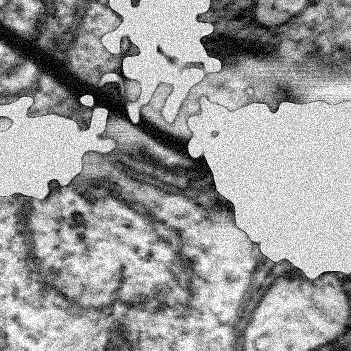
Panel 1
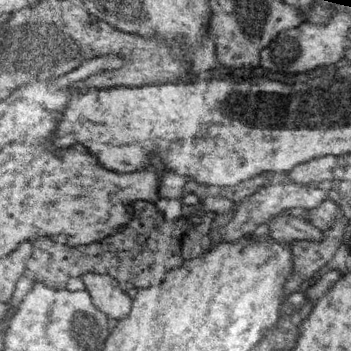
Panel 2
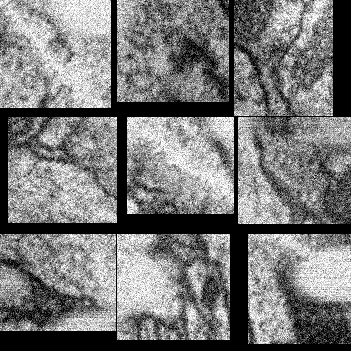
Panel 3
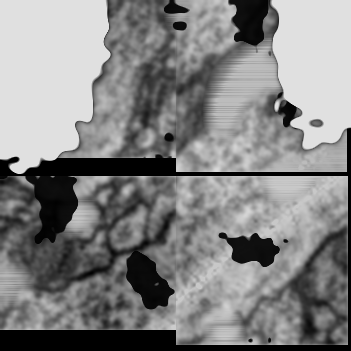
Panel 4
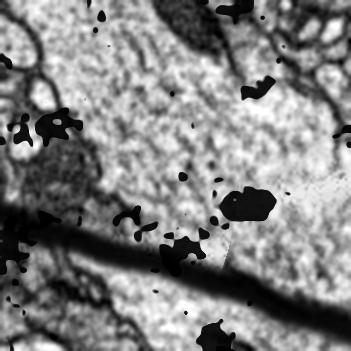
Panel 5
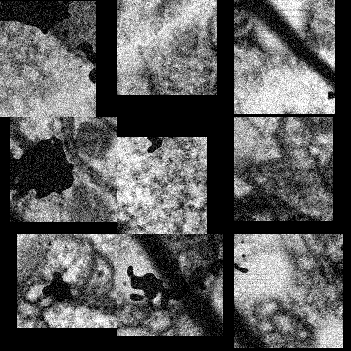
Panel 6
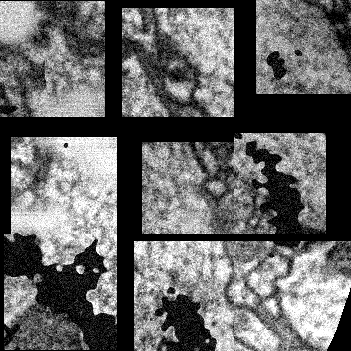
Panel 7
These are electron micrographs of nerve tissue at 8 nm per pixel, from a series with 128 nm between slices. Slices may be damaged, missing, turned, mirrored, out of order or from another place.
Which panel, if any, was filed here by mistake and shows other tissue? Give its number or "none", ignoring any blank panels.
1

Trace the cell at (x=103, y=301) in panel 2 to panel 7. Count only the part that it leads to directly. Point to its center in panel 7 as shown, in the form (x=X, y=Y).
(x=262, y=279)

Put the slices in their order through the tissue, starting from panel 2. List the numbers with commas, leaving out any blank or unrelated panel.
2, 3, 6, 7, 4, 5

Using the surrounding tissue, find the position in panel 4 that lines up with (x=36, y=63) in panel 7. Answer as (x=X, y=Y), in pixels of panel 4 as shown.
(x=245, y=166)

